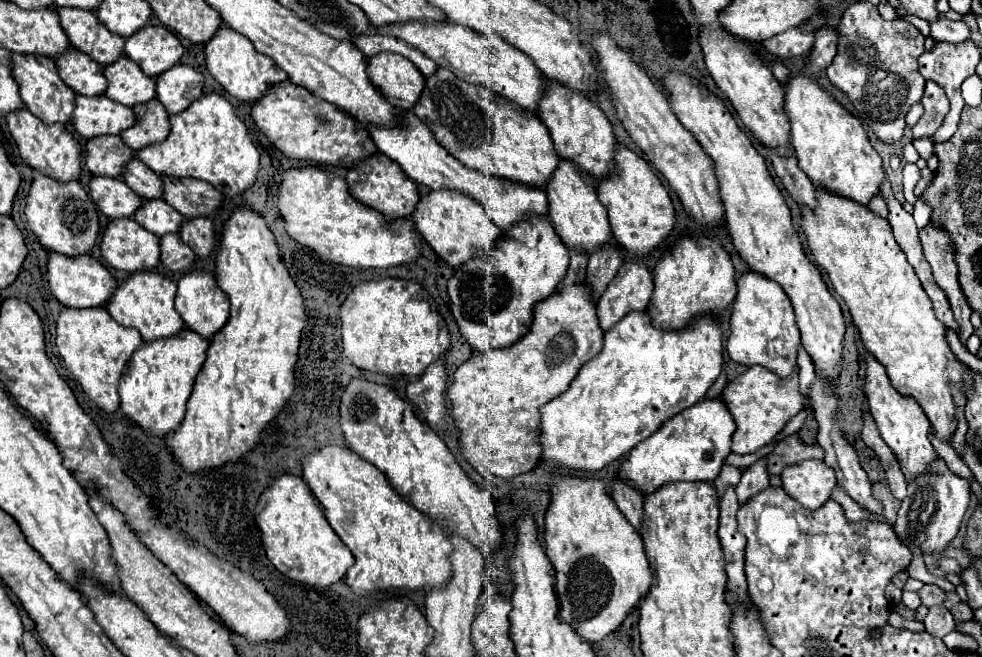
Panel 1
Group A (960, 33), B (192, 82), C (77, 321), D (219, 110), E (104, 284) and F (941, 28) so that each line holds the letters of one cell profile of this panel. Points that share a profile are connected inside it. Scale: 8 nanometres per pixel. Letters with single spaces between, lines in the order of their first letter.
A F
B
C
D
E

